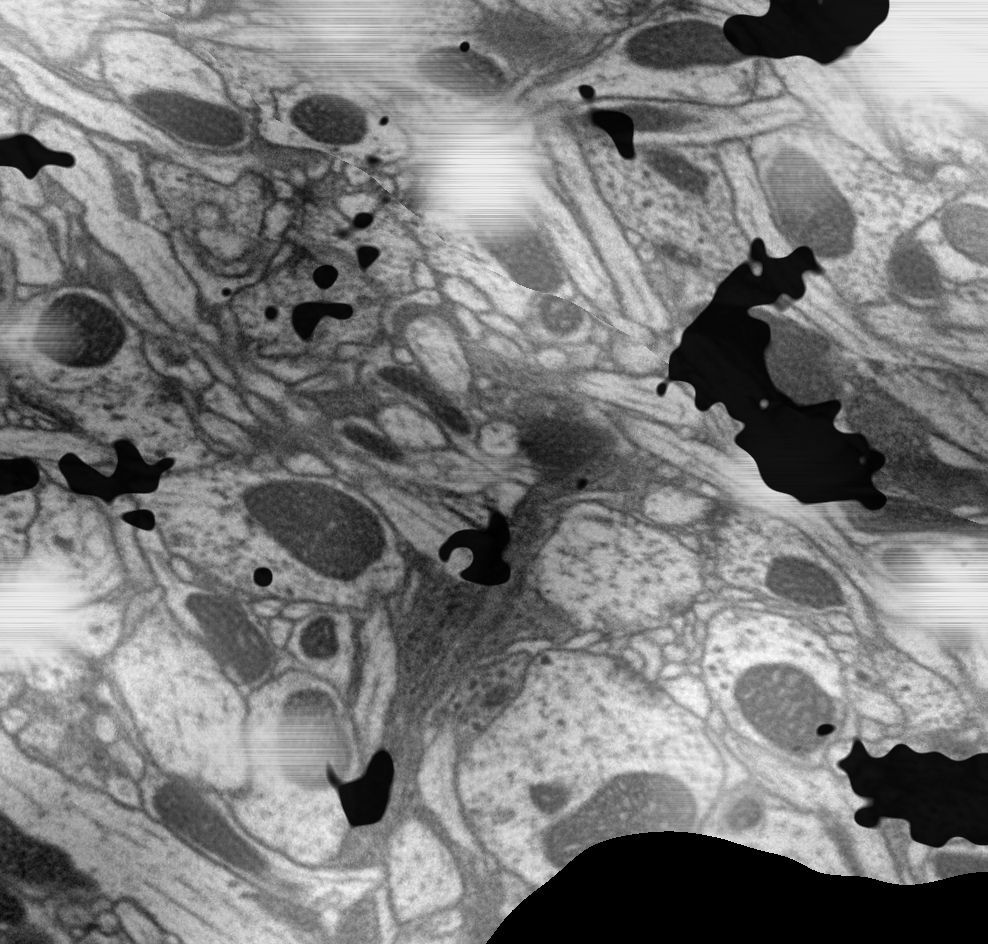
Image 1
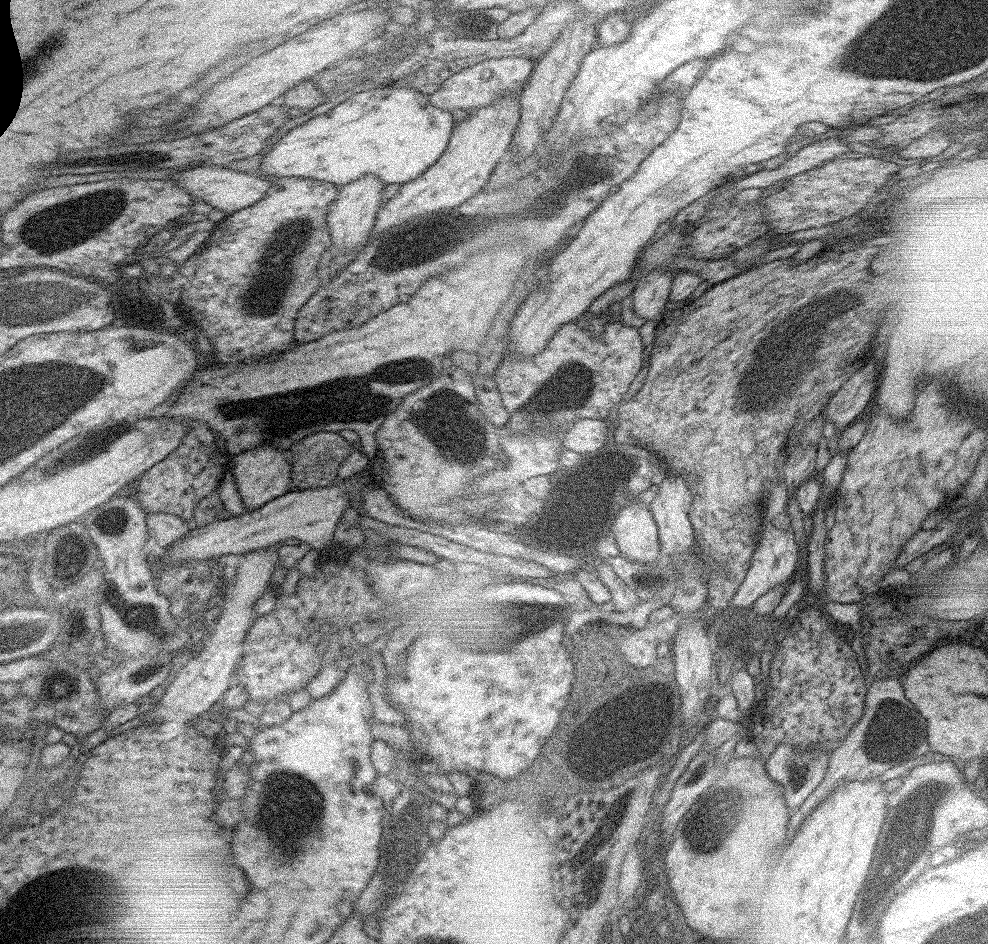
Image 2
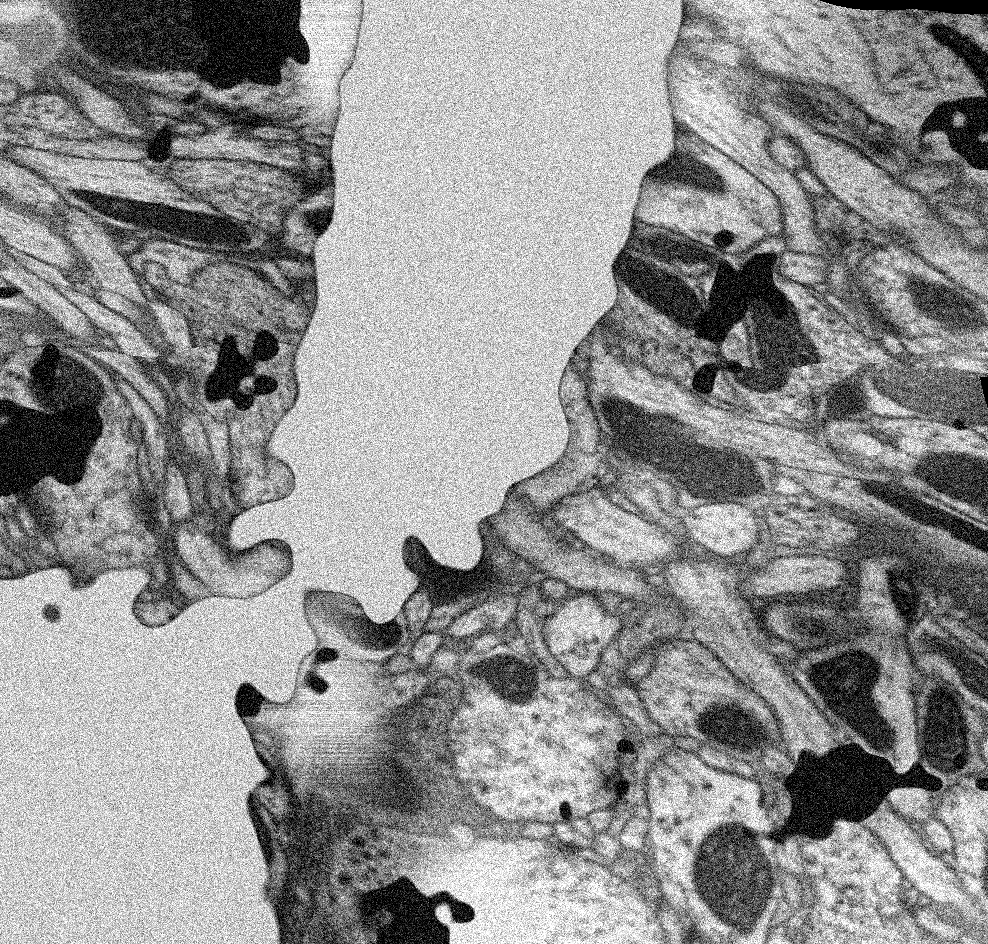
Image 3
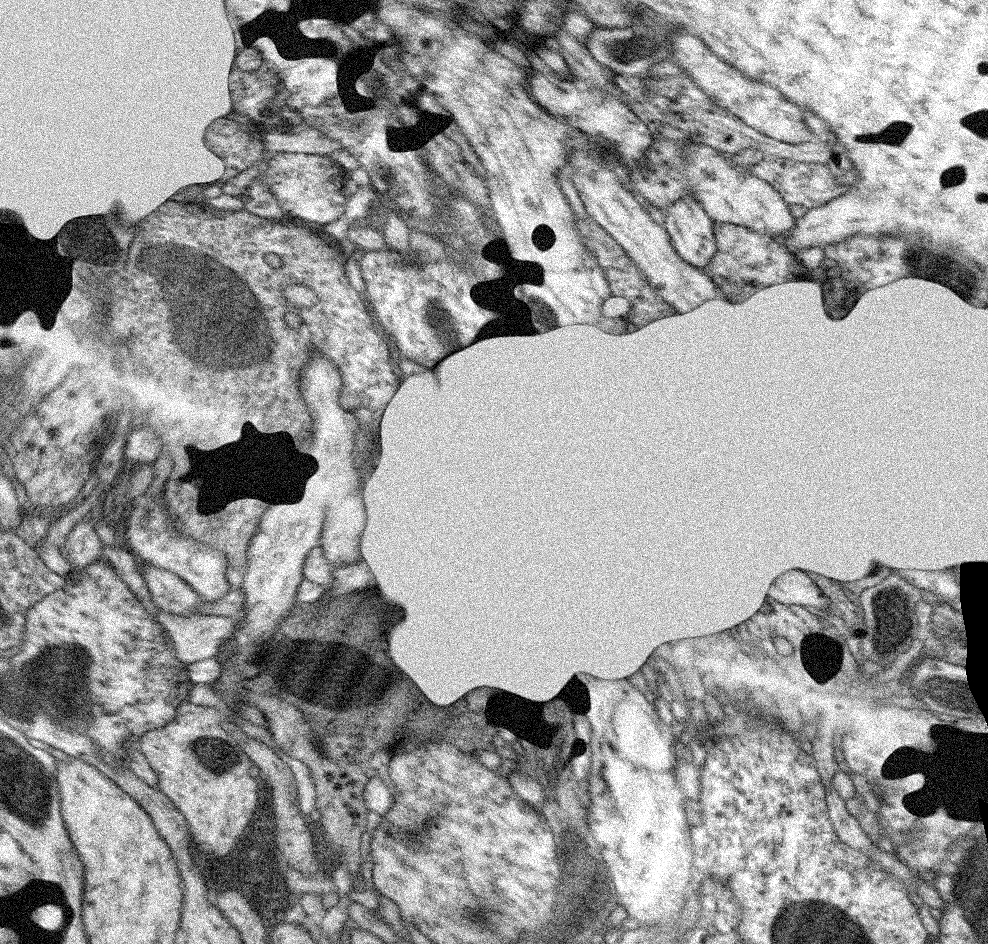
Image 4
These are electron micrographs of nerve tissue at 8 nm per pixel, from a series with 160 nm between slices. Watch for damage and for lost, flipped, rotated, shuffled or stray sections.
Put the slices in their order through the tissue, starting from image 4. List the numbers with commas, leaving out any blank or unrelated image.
4, 2, 3, 1

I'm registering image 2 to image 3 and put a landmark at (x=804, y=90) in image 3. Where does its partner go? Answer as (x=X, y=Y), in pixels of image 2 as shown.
(x=287, y=16)

